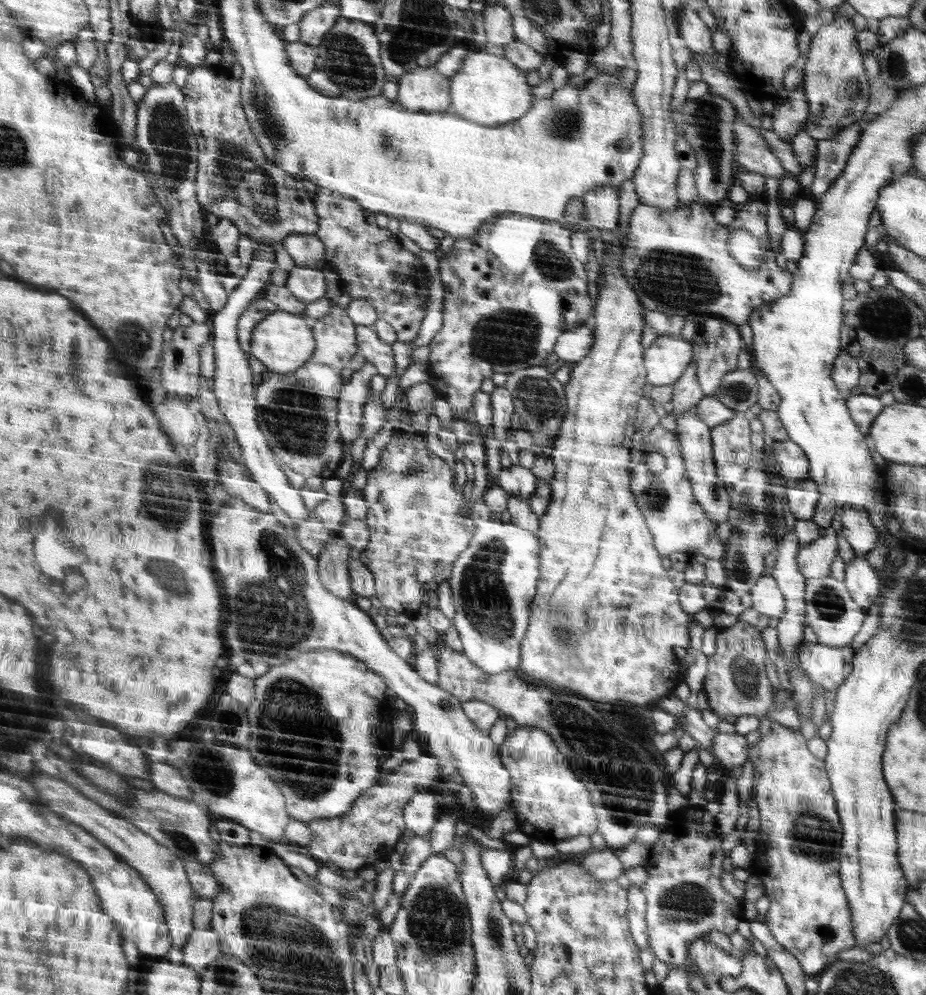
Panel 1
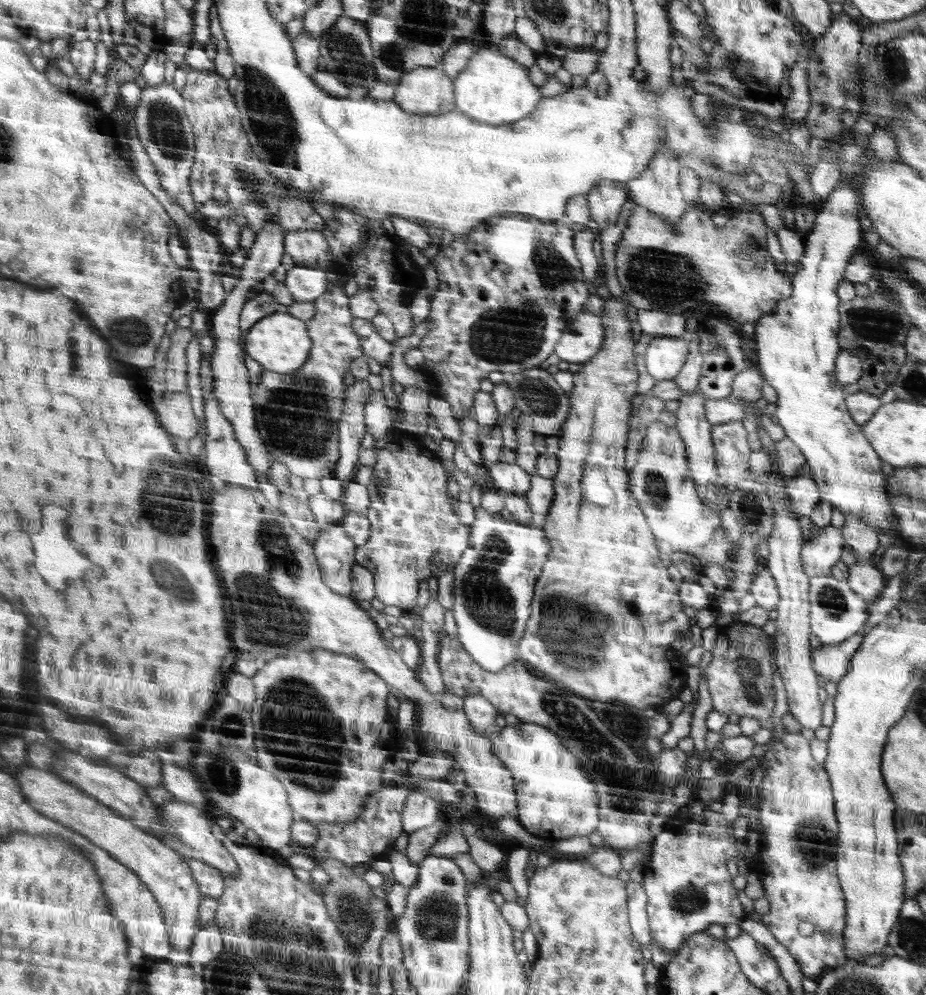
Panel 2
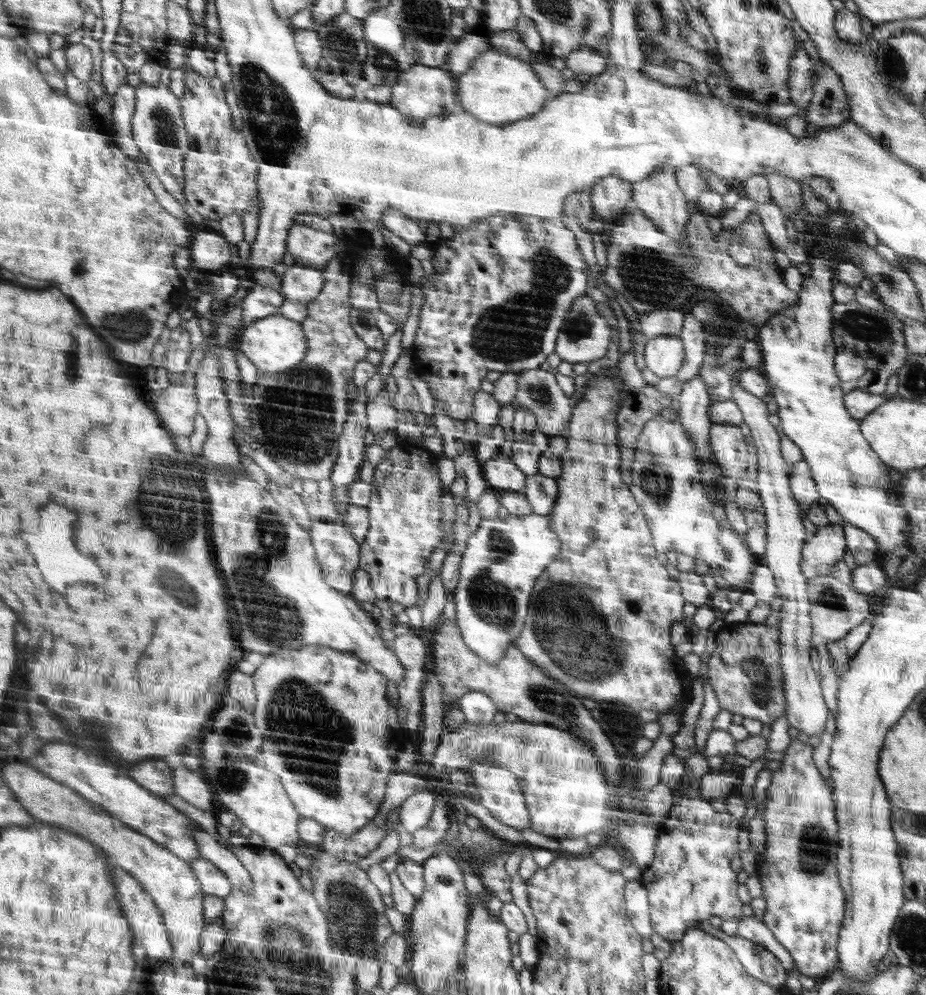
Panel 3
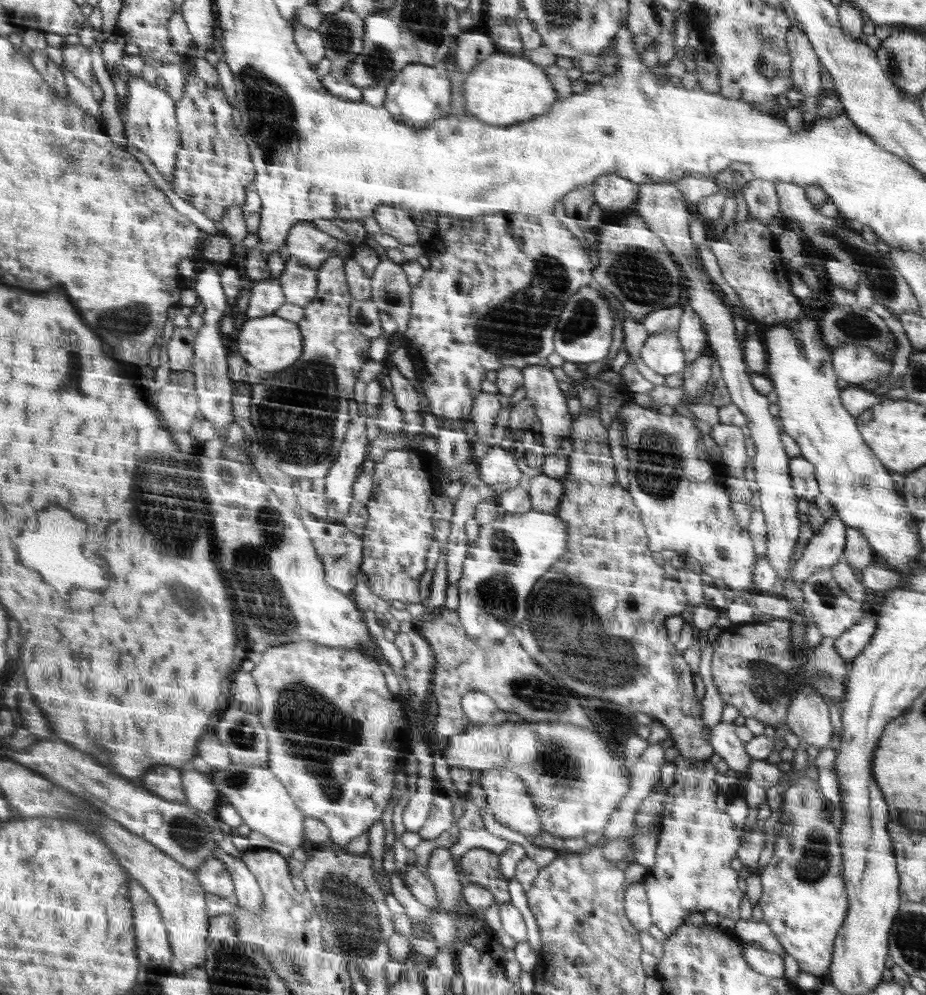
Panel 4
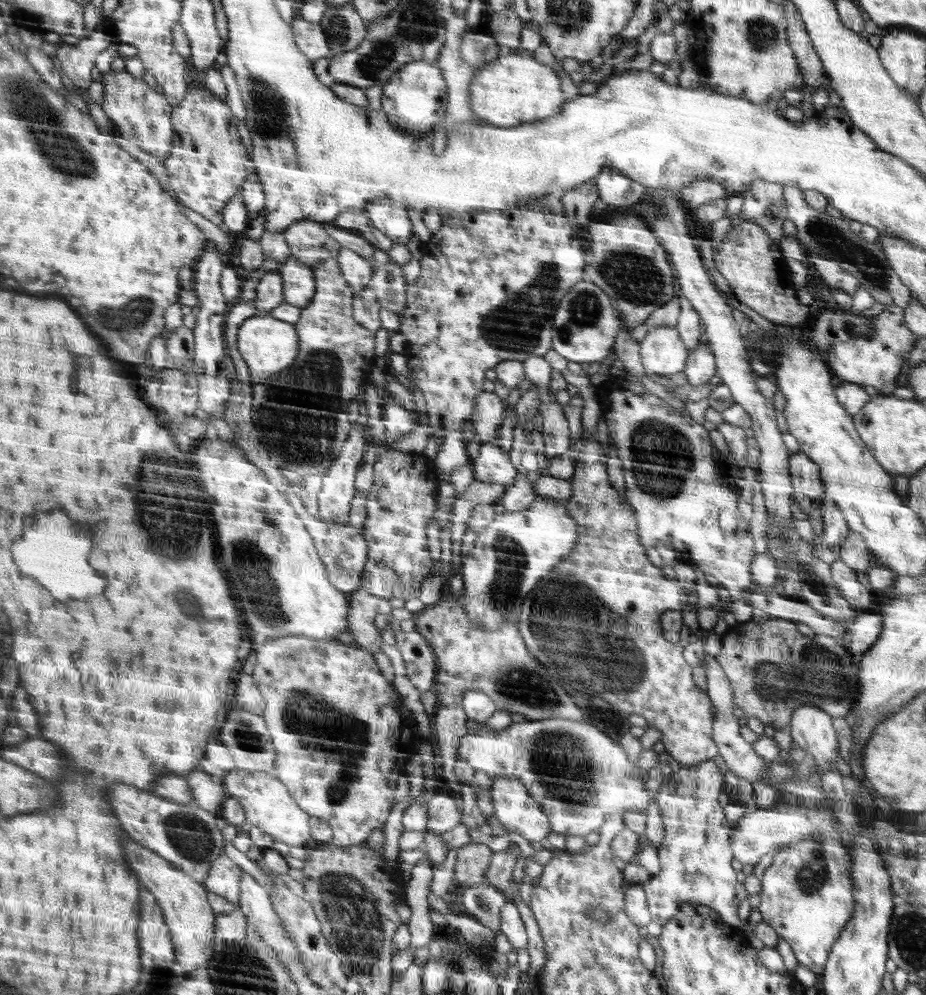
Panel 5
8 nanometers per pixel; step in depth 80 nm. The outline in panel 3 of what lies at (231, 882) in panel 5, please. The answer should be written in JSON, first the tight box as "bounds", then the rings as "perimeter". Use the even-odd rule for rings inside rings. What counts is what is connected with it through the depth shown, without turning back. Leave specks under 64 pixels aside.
{"bounds":[189,858,231,898],"perimeter":[[[198,858],[189,862],[192,865],[193,872],[201,883],[201,889],[207,895],[219,896],[225,898],[231,894],[231,888],[228,877],[213,862]]]}

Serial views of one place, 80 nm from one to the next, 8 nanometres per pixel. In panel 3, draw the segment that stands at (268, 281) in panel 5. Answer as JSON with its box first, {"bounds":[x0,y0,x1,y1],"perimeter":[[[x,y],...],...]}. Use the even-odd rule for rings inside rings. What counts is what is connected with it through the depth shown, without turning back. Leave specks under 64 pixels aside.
{"bounds":[239,285,284,328],"perimeter":[[[255,285],[243,292],[239,302],[242,306],[242,328],[257,320],[276,315],[284,303],[284,298],[278,289]]]}

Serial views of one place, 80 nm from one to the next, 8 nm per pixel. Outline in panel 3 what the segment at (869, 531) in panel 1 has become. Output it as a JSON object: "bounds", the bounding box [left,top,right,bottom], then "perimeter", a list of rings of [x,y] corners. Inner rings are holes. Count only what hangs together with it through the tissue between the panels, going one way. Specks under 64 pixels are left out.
{"bounds":[843,523,878,565],"perimeter":[[[846,523],[843,526],[848,556],[852,565],[871,563],[876,556],[878,546],[875,538],[865,530]]]}

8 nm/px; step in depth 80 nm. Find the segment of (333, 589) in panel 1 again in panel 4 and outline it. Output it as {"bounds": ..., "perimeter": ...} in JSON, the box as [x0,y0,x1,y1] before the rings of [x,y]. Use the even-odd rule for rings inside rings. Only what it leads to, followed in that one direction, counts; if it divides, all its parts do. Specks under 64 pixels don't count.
{"bounds":[298,509,363,594],"perimeter":[[[298,509],[298,516],[306,520],[306,528],[310,528],[310,536],[313,536],[314,544],[317,545],[318,556],[324,562],[326,580],[340,592],[350,594],[356,586],[358,573],[361,571],[363,561],[363,542],[361,535],[350,532],[342,522],[336,523],[330,520],[320,520],[308,514],[306,510]]]}

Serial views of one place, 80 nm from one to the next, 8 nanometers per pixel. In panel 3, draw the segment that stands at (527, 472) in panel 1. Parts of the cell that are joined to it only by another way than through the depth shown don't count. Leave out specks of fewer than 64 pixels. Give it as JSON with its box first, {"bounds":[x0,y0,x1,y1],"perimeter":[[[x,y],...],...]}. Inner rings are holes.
{"bounds":[481,451,527,492],"perimeter":[[[501,451],[493,459],[487,460],[481,465],[484,480],[491,489],[498,492],[522,491],[525,487],[527,475],[524,474]]]}

